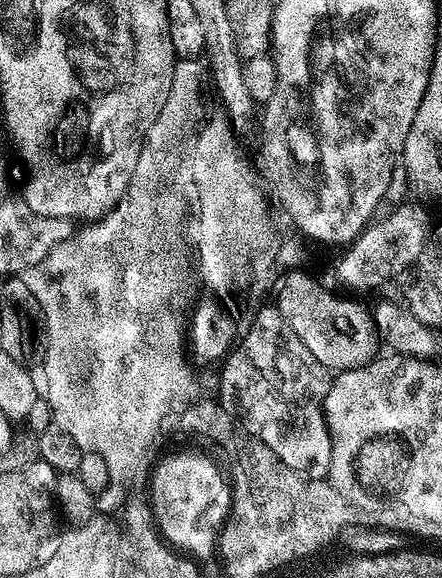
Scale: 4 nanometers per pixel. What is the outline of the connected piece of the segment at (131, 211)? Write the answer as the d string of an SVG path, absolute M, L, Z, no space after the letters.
M178 59L177 62L175 62L174 68L172 69L172 89L168 89L168 101L164 101L164 109L160 109L160 117L156 117L156 121L152 121L152 129L150 129L146 134L146 142L140 149L140 161L136 161L136 169L132 169L132 177L130 178L128 189L126 190L126 196L122 198L121 202L118 203L118 206L114 208L113 212L101 221L94 221L89 225L83 226L86 228L84 228L79 235L77 232L71 234L70 238L60 241L46 254L44 258L41 259L39 263L27 268L27 270L21 272L20 275L24 281L24 285L28 285L29 291L32 292L32 297L36 297L36 301L40 301L40 309L42 310L42 316L46 322L46 357L40 364L40 370L42 370L43 377L46 378L46 391L44 387L44 398L50 406L50 417L53 426L64 429L64 433L68 433L68 437L72 437L72 441L76 441L76 445L81 449L81 451L95 451L96 453L100 453L100 457L104 457L104 462L108 465L108 477L110 480L108 481L108 485L105 489L97 492L96 495L96 507L99 512L114 513L123 506L125 500L122 498L122 487L126 487L126 482L135 478L135 476L139 474L138 466L141 465L142 458L146 455L146 450L155 446L156 442L151 438L151 436L154 435L154 429L158 426L158 419L162 417L163 412L167 412L168 409L172 409L173 407L177 407L179 409L185 408L186 399L192 399L194 402L197 402L197 399L194 398L194 383L199 379L199 376L196 374L196 371L193 371L193 369L190 368L190 363L186 360L186 349L188 353L188 316L191 314L192 308L195 306L196 300L200 295L200 290L198 291L198 287L200 288L200 275L196 270L196 255L192 250L192 243L190 247L189 241L186 240L186 222L188 222L189 219L191 222L192 216L195 214L198 206L198 190L196 189L196 177L194 176L194 146L198 140L200 124L203 122L202 75L204 79L203 68L201 71L201 69L197 67L198 65L199 64L197 62L194 62L191 59Z

